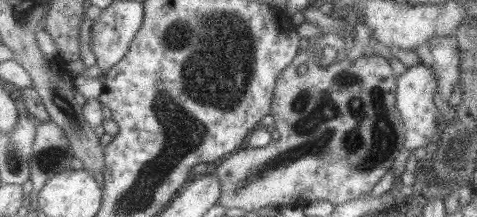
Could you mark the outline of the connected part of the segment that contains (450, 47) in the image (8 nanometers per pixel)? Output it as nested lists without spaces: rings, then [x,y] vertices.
[[[453,34],[433,36],[428,41],[419,44],[414,52],[421,63],[433,71],[433,75],[437,79],[437,90],[433,96],[433,103],[447,125],[453,118],[453,107],[447,100],[459,77],[460,51],[457,38]]]

